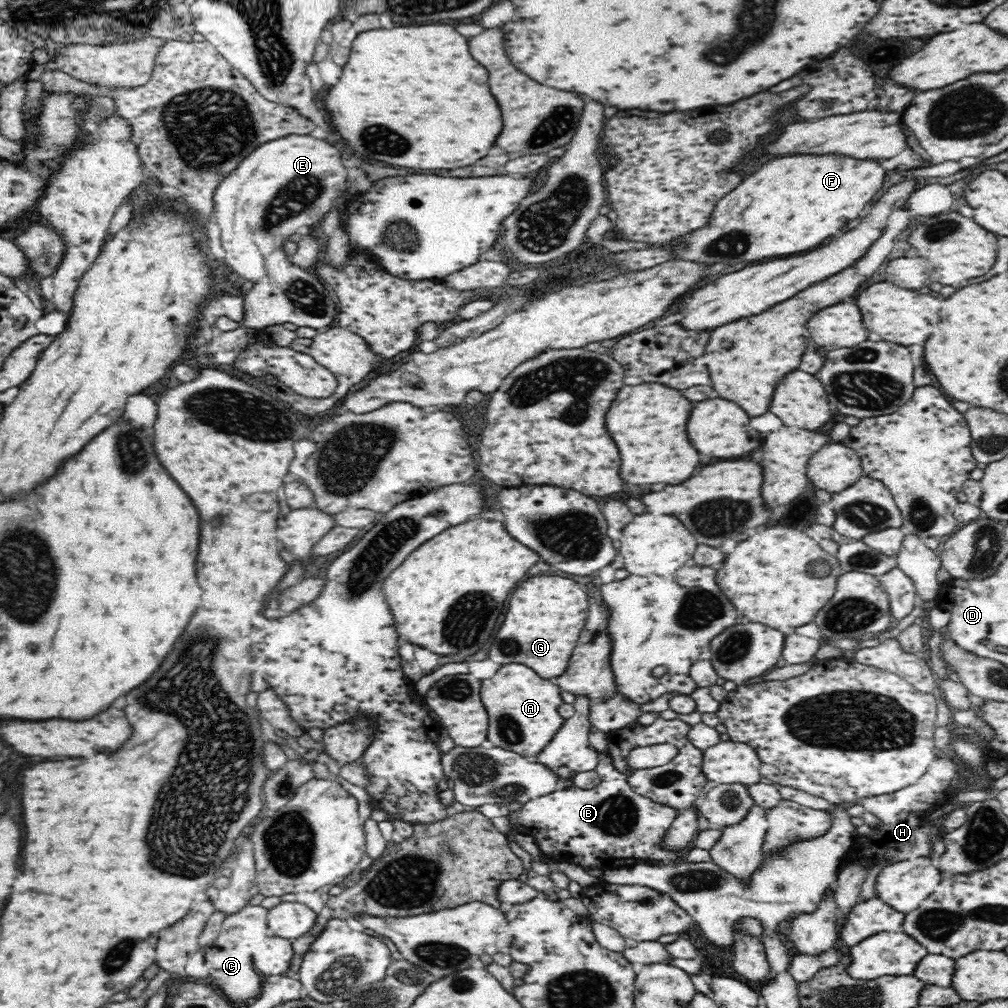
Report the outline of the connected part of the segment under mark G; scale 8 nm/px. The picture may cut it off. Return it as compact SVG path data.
M560 576L528 578L510 596L504 622L490 644L488 658L498 664L526 664L542 678L555 681L566 670L586 620L588 596L578 582Z

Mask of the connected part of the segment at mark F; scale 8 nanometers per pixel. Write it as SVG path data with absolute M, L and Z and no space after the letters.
M842 156L776 157L746 176L734 190L717 200L706 224L684 234L682 238L676 238L670 244L664 244L664 249L674 255L672 259L704 263L706 266L716 264L718 273L714 278L730 274L734 268L744 268L738 264L808 252L820 246L832 234L836 236L859 222L864 208L870 205L870 200L880 190L884 175L884 168L877 160L850 160Z

